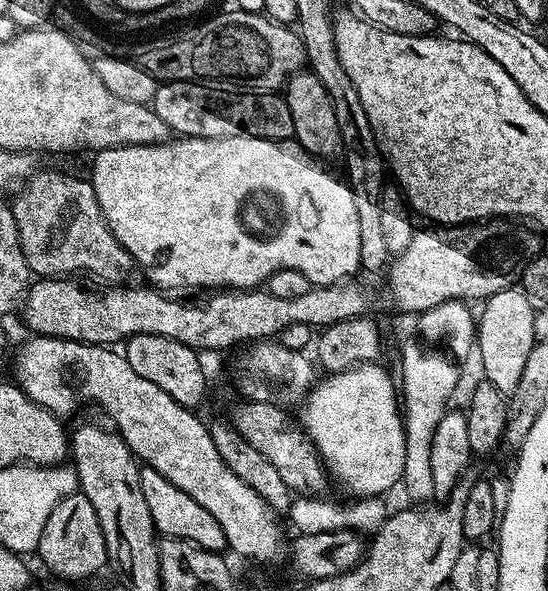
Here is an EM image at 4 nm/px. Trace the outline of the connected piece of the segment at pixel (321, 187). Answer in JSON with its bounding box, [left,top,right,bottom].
[88,136,362,290]

